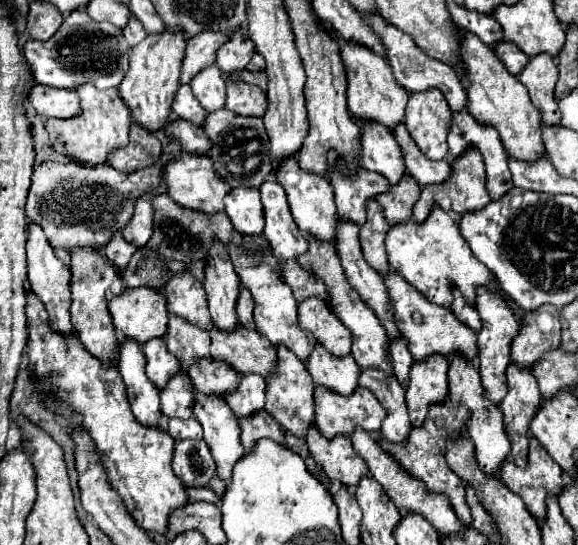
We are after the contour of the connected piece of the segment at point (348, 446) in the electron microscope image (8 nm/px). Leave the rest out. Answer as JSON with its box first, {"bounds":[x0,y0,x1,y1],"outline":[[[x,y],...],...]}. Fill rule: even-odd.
{"bounds":[307,428,369,488],"outline":[[[311,428],[307,434],[307,446],[315,462],[323,468],[323,472],[331,480],[339,480],[347,488],[357,488],[363,476],[369,476],[369,468],[365,460],[353,450],[353,444],[347,436],[335,436],[333,440],[325,440]]]}

